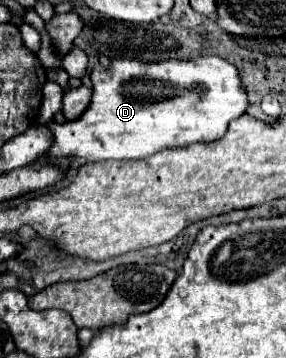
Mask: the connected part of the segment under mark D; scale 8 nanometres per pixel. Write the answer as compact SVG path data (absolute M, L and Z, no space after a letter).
M219 56L163 62L119 58L109 70L97 64L91 80L93 100L85 114L75 122L51 124L55 144L47 156L69 156L73 168L83 162L149 158L165 148L217 140L227 132L229 122L243 116L249 106L237 68Z

